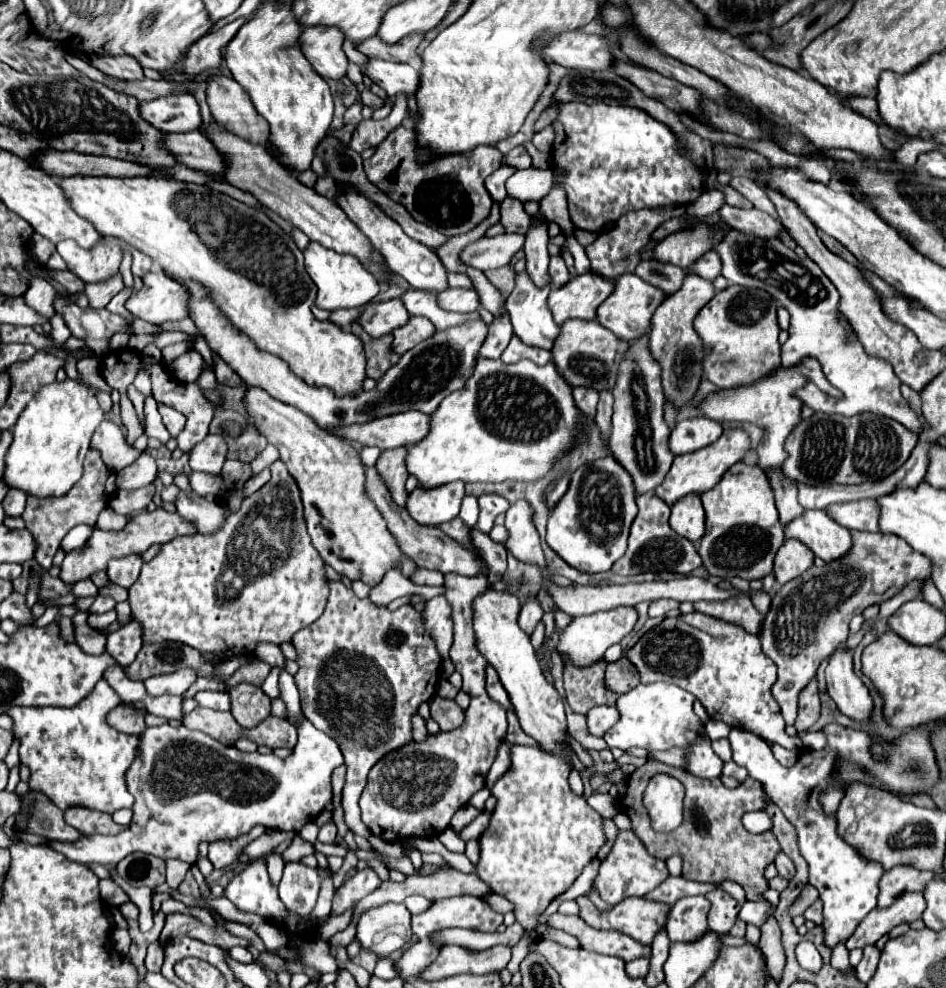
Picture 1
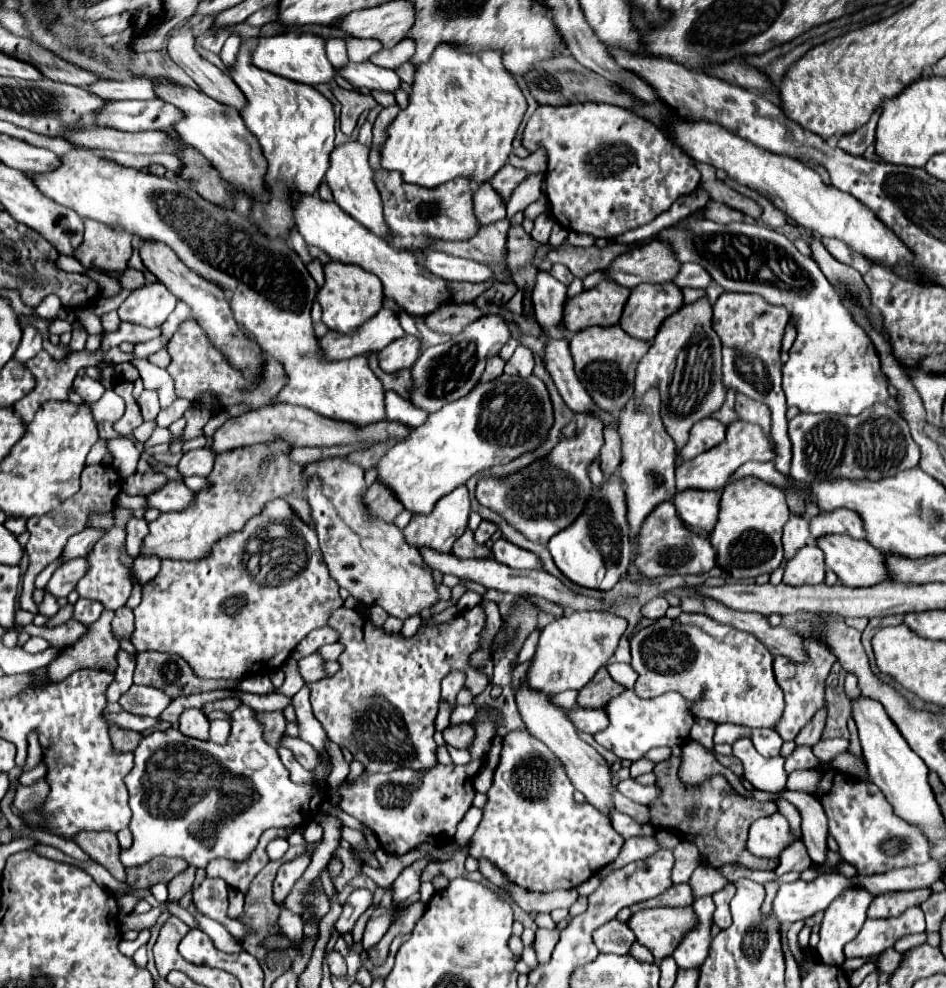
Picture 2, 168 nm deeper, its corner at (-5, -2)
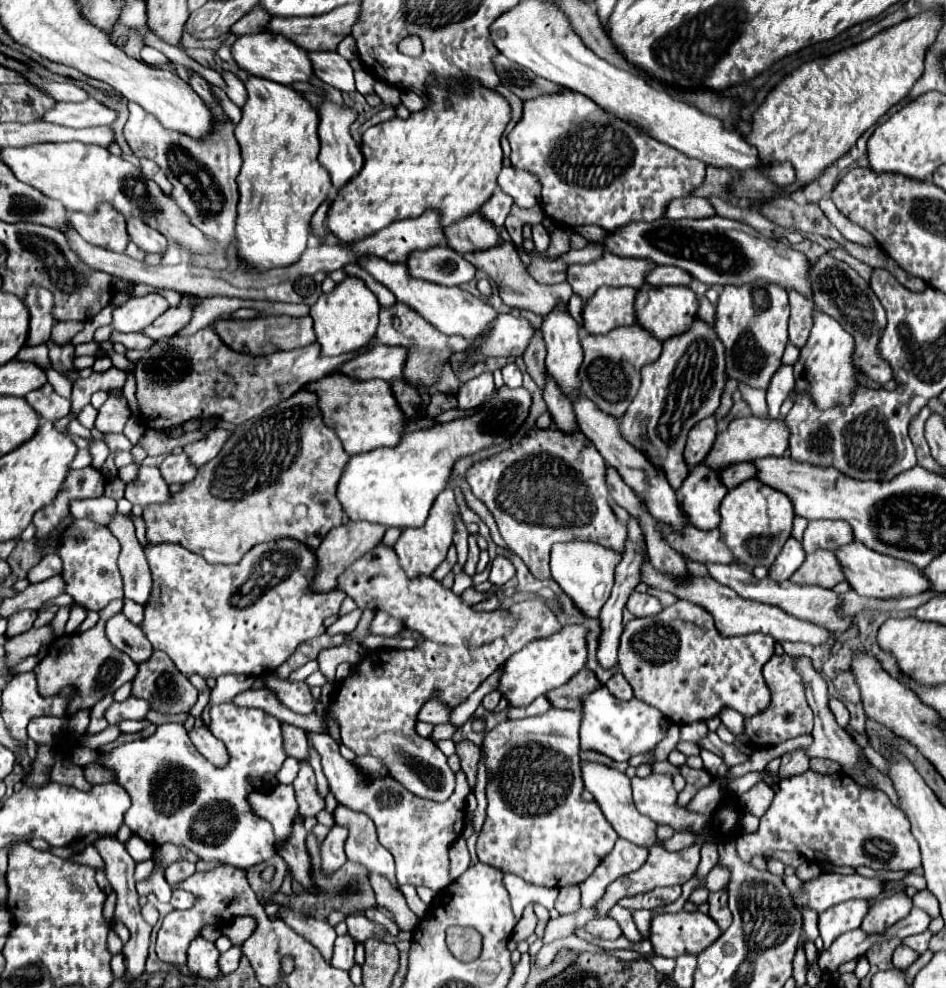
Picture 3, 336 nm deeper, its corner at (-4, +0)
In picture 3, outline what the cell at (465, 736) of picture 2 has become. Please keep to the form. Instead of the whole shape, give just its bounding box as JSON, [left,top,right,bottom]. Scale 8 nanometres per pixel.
[456,741,480,787]

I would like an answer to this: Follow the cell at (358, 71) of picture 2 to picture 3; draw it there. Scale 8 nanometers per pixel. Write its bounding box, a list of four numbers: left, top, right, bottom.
[310,53,354,91]

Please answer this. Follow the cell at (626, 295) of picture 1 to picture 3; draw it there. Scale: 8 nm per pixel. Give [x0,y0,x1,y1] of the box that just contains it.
[634,285,698,341]

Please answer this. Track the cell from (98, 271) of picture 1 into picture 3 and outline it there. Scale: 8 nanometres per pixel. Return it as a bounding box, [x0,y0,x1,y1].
[70,205,130,253]

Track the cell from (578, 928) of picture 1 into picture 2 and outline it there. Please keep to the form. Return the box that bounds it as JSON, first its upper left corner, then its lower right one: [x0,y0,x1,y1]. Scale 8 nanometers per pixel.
[593,919,635,955]

